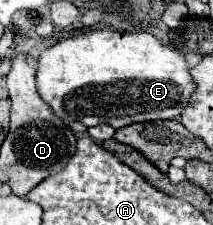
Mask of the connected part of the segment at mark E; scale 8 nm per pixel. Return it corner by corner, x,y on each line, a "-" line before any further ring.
88,30
74,38
60,40
58,44
40,52
36,70
36,90
52,112
68,126
82,122
84,126
110,124
112,128
124,128
134,122
152,122
178,118
188,104
192,92
192,78
188,72
184,54
164,46
148,32
112,32
112,30

